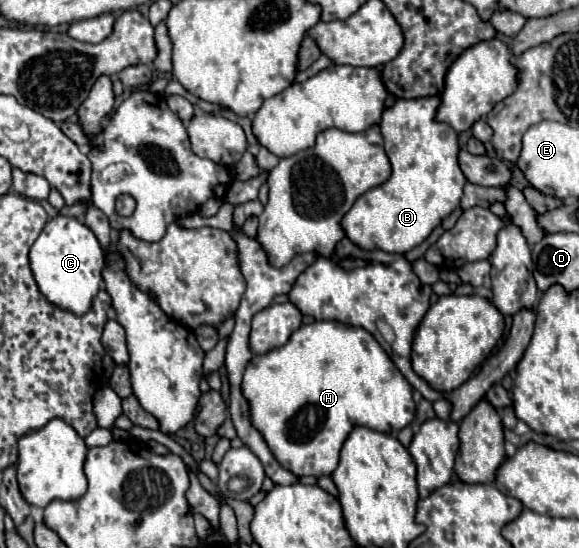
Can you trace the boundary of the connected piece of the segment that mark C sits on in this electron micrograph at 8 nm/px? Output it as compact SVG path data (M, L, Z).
M55 216L47 222L39 238L33 242L29 250L29 266L39 292L51 304L81 316L91 308L91 302L101 288L105 254L95 234L85 224L79 224L75 218Z

